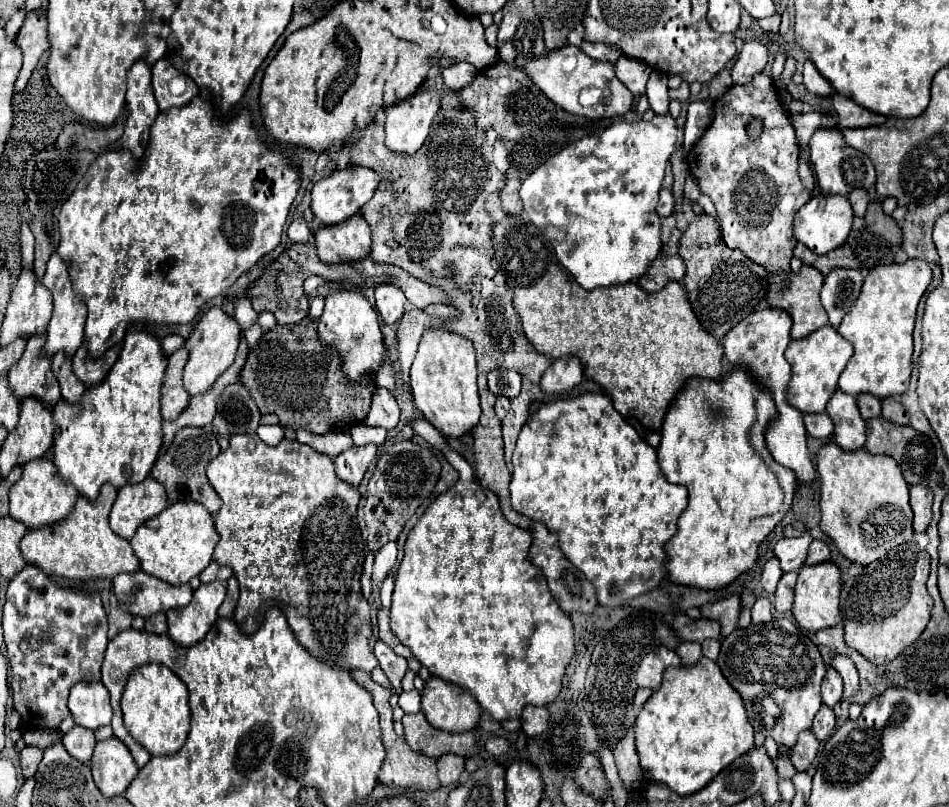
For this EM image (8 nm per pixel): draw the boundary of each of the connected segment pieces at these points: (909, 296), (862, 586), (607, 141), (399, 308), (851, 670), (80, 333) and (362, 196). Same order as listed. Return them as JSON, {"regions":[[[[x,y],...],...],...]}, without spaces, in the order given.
{"regions":[[[[924,259],[880,265],[864,277],[860,297],[838,327],[838,333],[854,347],[854,355],[838,381],[838,387],[844,393],[870,393],[878,399],[886,399],[892,395],[902,395],[908,389],[912,375],[912,333],[916,309],[930,281],[932,267]]],[[[916,543],[902,545],[890,557],[876,561],[874,565],[850,565],[842,571],[842,595],[840,595],[840,615],[846,631],[846,645],[862,653],[874,665],[890,663],[898,653],[912,645],[928,625],[932,611],[932,597],[926,591],[926,581],[930,575],[930,555],[920,551]]],[[[654,115],[654,119],[648,123],[618,119],[604,129],[602,135],[586,135],[570,143],[532,171],[522,183],[520,199],[524,213],[544,235],[548,235],[558,261],[584,289],[636,281],[658,257],[662,249],[662,225],[656,205],[664,181],[664,169],[674,149],[676,123],[670,115]]],[[[382,283],[376,287],[376,309],[386,325],[394,325],[404,315],[406,297],[400,287],[392,283]]],[[[834,655],[830,661],[830,667],[836,669],[840,673],[840,677],[844,679],[844,697],[854,695],[854,691],[858,691],[858,671],[854,667],[854,663],[850,661],[850,657],[846,655]]],[[[52,255],[46,267],[46,275],[42,279],[42,283],[52,291],[54,295],[54,311],[52,311],[52,319],[48,323],[48,339],[46,339],[46,347],[44,351],[48,355],[54,355],[58,351],[64,351],[68,355],[74,355],[74,351],[78,349],[78,343],[82,343],[84,339],[84,323],[86,323],[86,303],[82,301],[82,297],[74,291],[74,285],[70,281],[68,275],[68,267],[66,263],[60,259],[60,255]]],[[[348,165],[344,169],[332,171],[332,175],[318,181],[312,189],[312,213],[316,221],[322,225],[336,225],[356,215],[362,209],[362,205],[372,199],[374,191],[380,185],[380,179],[382,177],[374,169],[362,165]]]]}

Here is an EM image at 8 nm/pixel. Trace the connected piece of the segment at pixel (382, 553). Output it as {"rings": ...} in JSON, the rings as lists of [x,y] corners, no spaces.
{"rings":[[[396,541],[386,543],[374,555],[376,555],[376,559],[374,559],[374,577],[372,577],[372,581],[374,581],[376,587],[380,587],[382,581],[386,579],[388,571],[392,569],[394,561],[396,561]]]}

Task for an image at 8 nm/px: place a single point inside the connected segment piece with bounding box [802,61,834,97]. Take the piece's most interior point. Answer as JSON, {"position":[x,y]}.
{"position":[815,83]}

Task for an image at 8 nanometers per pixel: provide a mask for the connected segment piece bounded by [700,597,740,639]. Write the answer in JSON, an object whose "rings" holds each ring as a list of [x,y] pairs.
{"rings":[[[726,597],[716,603],[708,603],[700,607],[702,617],[714,619],[720,623],[720,637],[724,639],[730,635],[730,631],[736,629],[738,625],[738,613],[740,613],[740,599],[738,597]]]}

